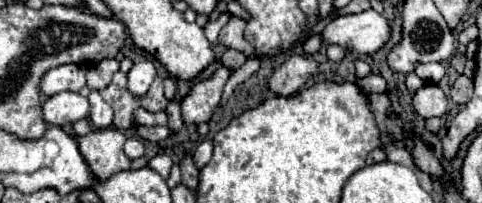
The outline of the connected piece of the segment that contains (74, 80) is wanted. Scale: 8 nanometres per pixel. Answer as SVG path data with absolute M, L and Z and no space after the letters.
M60 65L44 73L40 81L40 91L46 97L52 97L62 91L80 91L86 85L86 77L80 65Z

